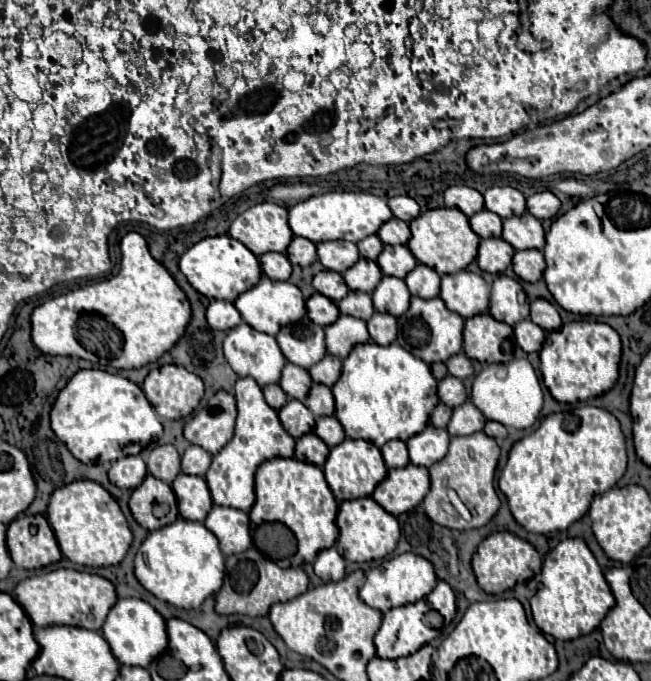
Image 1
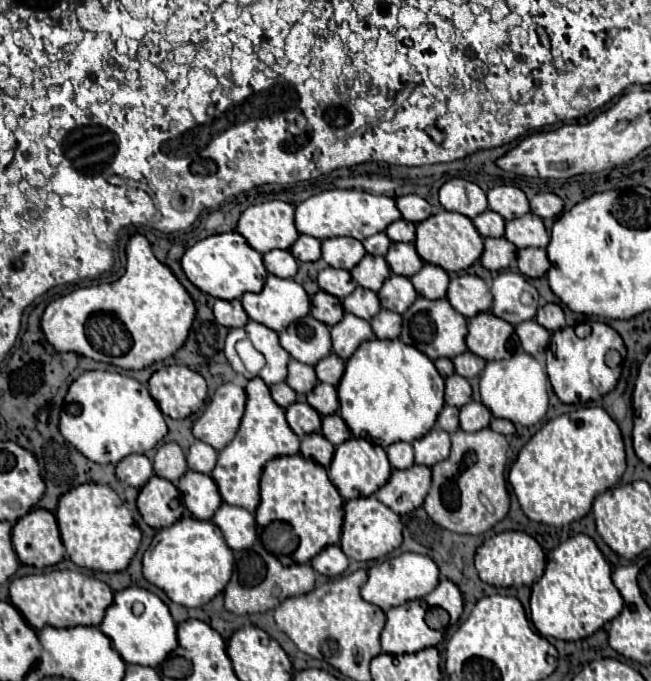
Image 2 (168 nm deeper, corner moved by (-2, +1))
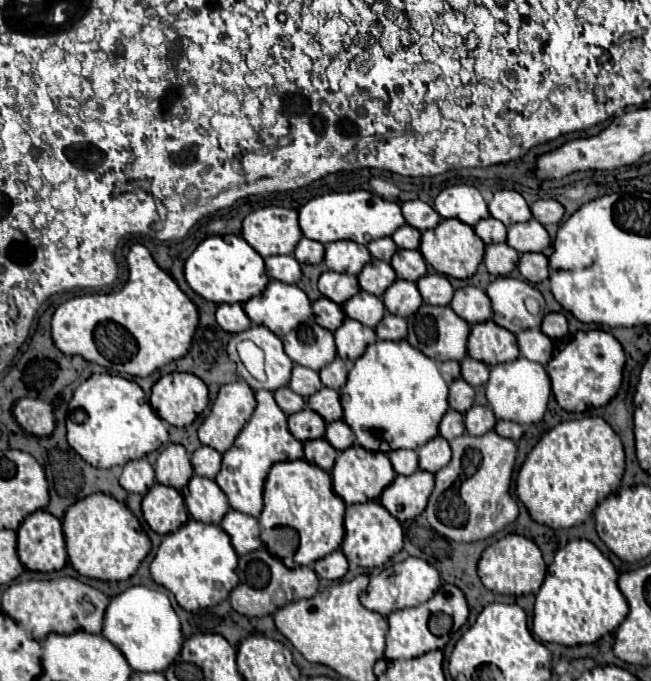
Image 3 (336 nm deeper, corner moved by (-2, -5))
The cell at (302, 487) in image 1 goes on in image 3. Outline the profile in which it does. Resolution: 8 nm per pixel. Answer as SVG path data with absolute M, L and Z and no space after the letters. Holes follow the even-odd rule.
M282 461L276 463L266 479L264 489L264 509L260 515L261 539L264 545L267 541L282 538L286 529L266 531L266 527L292 527L298 531L300 547L294 553L294 561L298 565L310 565L328 553L336 551L344 539L344 501L332 489L332 477L328 471L298 461ZM285 530L285 531L284 531ZM282 531L282 534L280 534ZM282 535L282 536L280 536ZM268 539L268 540L267 540Z

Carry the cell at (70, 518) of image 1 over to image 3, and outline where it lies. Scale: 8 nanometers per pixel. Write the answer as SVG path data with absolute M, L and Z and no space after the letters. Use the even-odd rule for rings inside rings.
M94 493L74 503L66 511L62 525L70 565L80 575L90 579L126 581L136 573L140 561L152 549L148 535L144 533L140 521L132 515L132 511L106 493Z

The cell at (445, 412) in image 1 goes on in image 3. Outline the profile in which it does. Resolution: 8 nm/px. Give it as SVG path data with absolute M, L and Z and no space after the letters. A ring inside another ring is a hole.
M448 409L448 413L444 415L444 419L440 421L440 435L448 441L452 441L454 437L462 435L466 431L464 427L464 415L460 411Z

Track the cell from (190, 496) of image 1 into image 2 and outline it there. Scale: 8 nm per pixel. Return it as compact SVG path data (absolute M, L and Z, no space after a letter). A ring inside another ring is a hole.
M186 471L178 481L184 507L196 519L212 519L214 511L222 505L218 487L210 475Z

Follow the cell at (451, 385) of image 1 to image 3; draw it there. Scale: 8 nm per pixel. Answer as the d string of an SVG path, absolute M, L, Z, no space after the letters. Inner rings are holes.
M456 379L454 383L450 383L450 407L460 411L460 413L466 413L472 403L474 403L474 387L470 383L466 383L464 379Z

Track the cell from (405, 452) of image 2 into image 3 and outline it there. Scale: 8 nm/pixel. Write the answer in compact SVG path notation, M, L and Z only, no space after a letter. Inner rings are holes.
M410 449L392 451L390 461L398 475L412 475L414 471L418 471L418 453L416 451L410 451Z

